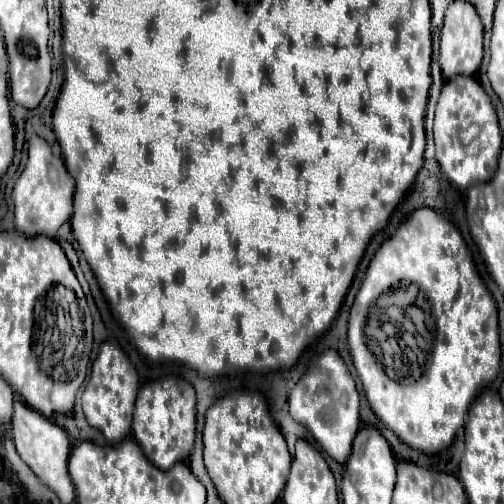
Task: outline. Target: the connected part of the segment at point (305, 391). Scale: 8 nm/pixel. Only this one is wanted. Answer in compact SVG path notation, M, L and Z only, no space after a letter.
M332 349L316 357L302 379L296 383L288 397L288 407L290 407L290 417L306 427L316 443L340 465L344 465L350 457L352 451L352 441L360 429L360 415L358 415L358 391L356 383L346 369L344 361L340 355Z

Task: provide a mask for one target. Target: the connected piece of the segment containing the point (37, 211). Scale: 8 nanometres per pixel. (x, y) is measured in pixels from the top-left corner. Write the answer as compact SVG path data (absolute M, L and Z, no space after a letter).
M32 137L28 149L28 163L14 185L16 229L26 237L34 235L54 237L60 225L72 217L72 197L74 197L74 179L66 171L62 159L52 153L50 145L44 139Z

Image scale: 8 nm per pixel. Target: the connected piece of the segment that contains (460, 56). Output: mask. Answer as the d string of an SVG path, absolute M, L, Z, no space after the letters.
M466 1L452 3L446 11L446 19L440 31L440 69L446 79L454 75L476 75L484 57L482 45L482 21L478 13Z

